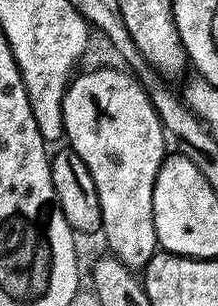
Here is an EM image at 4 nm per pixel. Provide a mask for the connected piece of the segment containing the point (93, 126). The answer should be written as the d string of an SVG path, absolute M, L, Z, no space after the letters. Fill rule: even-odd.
M96 68L81 76L73 75L64 91L63 124L69 147L86 162L94 178L107 249L127 268L138 272L159 247L154 230L153 188L168 138L140 81L131 71L120 68Z

